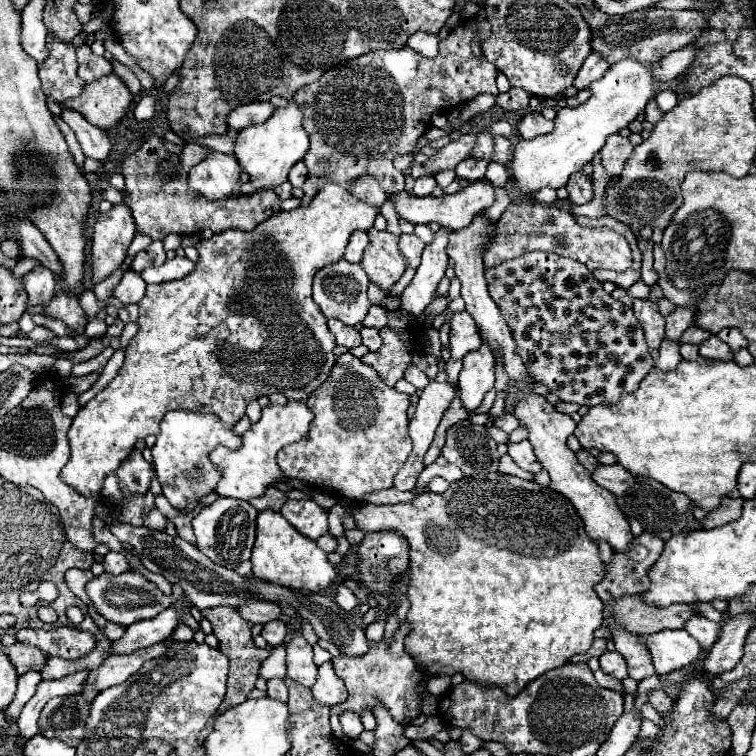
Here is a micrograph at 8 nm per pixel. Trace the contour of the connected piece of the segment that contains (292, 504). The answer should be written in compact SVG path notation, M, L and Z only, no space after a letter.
M286 500L280 512L300 534L312 540L328 532L326 512L314 500Z

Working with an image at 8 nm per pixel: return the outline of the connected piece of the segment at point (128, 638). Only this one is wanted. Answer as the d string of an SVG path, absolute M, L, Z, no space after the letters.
M170 606L168 610L160 612L156 618L142 620L142 622L128 626L124 636L120 640L112 642L110 654L130 654L138 648L152 646L156 642L168 640L180 624L184 624L180 610L176 606Z

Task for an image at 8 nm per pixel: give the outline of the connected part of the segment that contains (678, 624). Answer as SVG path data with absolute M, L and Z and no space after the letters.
M624 596L616 600L614 610L616 622L620 622L620 626L644 636L660 632L664 628L684 628L684 622L696 614L692 604L672 604L668 608L658 608L648 606L642 596Z

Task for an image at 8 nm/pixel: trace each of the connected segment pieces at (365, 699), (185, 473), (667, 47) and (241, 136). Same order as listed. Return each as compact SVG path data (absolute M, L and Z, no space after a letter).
M400 624L400 628L392 634L388 644L384 640L368 642L368 652L364 656L344 656L342 654L332 660L336 676L344 680L344 686L348 690L346 702L342 702L340 706L334 706L330 713L330 726L333 734L342 742L349 742L347 737L343 735L338 716L344 710L352 710L356 714L362 714L366 708L374 710L374 704L380 702L392 714L392 718L396 722L400 722L402 726L410 724L420 714L422 694L418 692L418 686L424 684L426 672L420 670L416 660L404 650L404 644L402 644L404 634L406 632L402 632L402 624Z
M176 410L168 412L160 422L160 434L152 448L154 470L162 484L162 494L168 502L184 510L190 502L200 502L204 496L216 490L216 484L222 478L222 472L210 460L210 452L218 446L242 446L242 436L234 432L232 426L224 426L216 414L204 412L190 412L190 410Z
M584 8L580 10L592 30L592 50L596 50L610 64L616 64L624 60L626 56L632 56L640 62L650 62L656 58L656 52L668 54L672 50L680 50L686 44L692 44L694 38L700 38L700 34L708 28L706 18L702 16L702 12L696 12L696 10L674 12L674 10L664 10L664 8L648 8L644 12L632 12L624 16L590 12Z
M290 100L286 108L276 108L276 112L262 124L248 126L236 136L234 156L238 158L244 172L250 174L256 190L276 188L286 182L290 168L304 158L308 152L308 132L304 130L304 112Z

